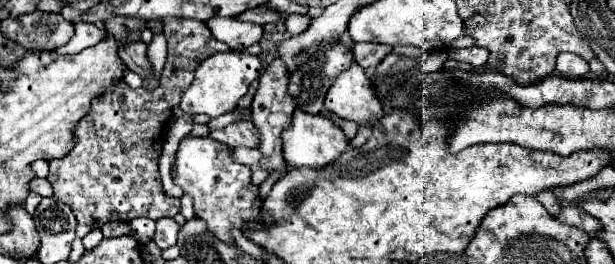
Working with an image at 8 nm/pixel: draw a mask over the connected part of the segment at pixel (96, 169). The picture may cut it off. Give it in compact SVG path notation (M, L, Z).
M166 18L164 36L168 40L168 60L160 78L160 88L132 90L126 82L118 82L112 92L92 100L92 110L76 128L76 146L60 160L50 162L48 182L54 188L54 200L68 204L78 220L90 228L102 228L106 222L130 222L136 216L152 220L176 216L180 200L162 190L158 172L158 154L162 134L172 116L172 108L180 104L182 92L192 84L196 66L216 52L228 52L224 42L212 38L208 26L200 20Z

